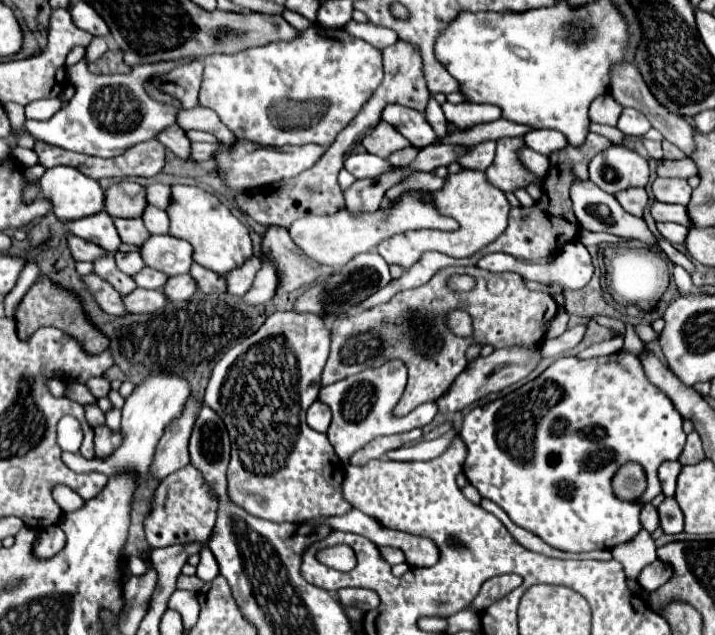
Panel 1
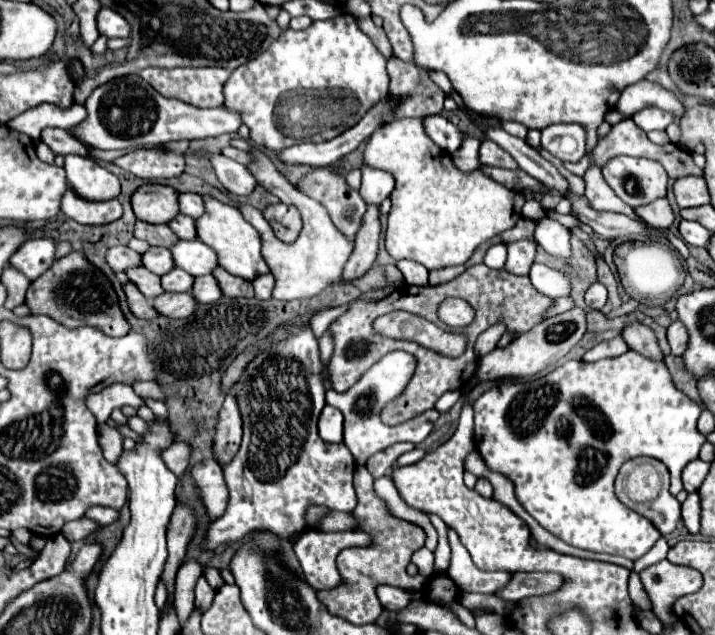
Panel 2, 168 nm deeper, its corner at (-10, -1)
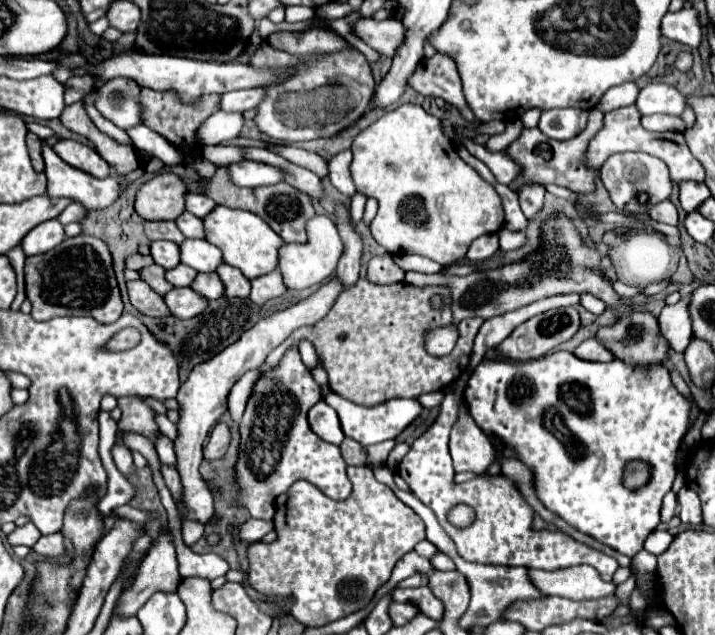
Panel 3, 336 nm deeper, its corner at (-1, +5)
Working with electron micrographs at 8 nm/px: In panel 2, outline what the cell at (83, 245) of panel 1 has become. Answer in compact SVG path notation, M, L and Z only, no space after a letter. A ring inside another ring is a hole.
M114 246L112 250L108 250L108 264L116 270L116 272L126 272L126 268L134 268L142 264L142 256L134 250L130 250L128 246Z

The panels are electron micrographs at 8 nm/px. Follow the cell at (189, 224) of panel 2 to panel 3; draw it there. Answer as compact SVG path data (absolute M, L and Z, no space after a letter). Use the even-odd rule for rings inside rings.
M183 212L177 220L175 220L177 228L185 234L185 238L203 238L203 222L201 218L189 214L189 212Z

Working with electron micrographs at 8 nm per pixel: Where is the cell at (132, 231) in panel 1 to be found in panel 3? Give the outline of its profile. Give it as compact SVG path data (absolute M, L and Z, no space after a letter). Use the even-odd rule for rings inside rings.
M145 222L145 236L147 236L147 234L157 234L157 236L161 236L161 238L153 236L153 238L149 238L149 240L171 240L171 242L175 242L175 244L179 244L181 240L185 240L185 236L177 230L175 222Z

